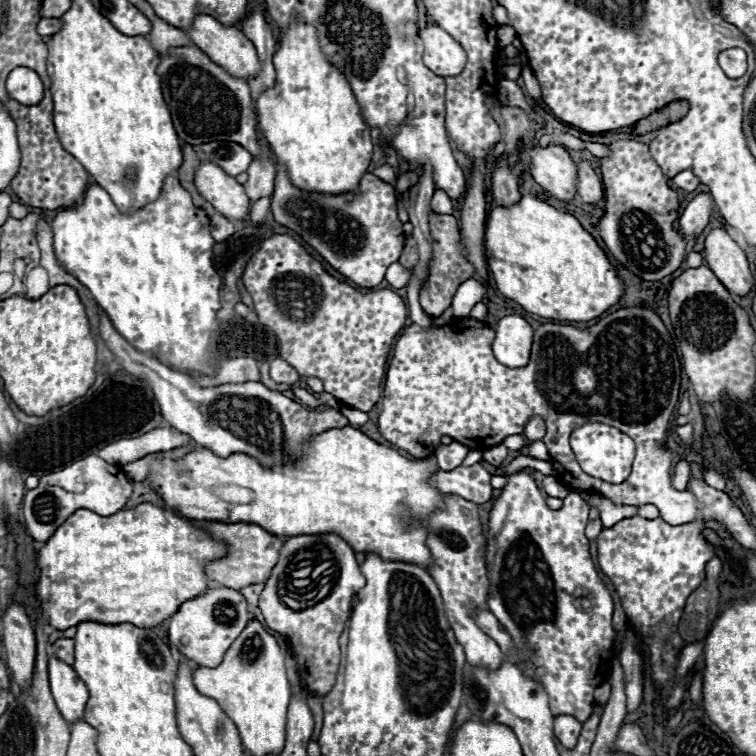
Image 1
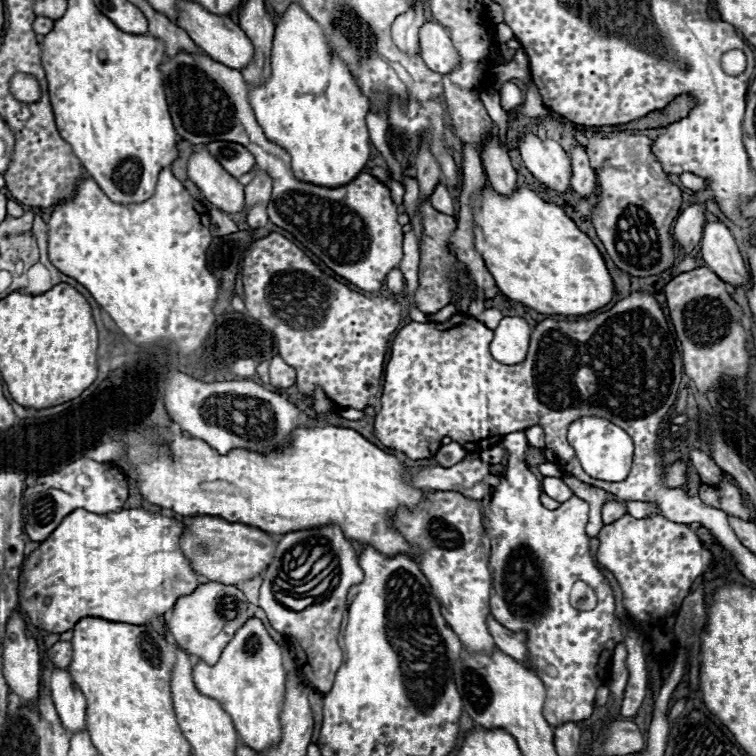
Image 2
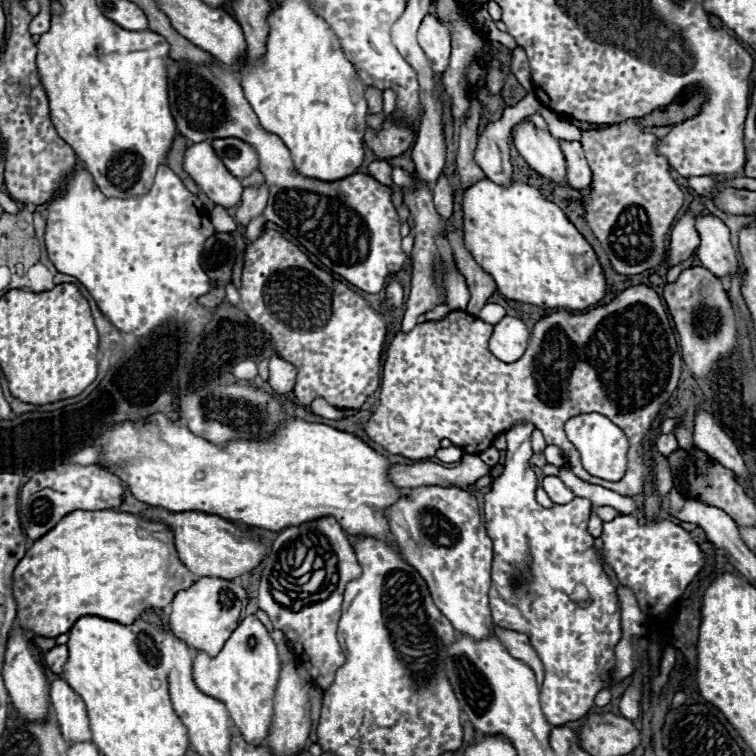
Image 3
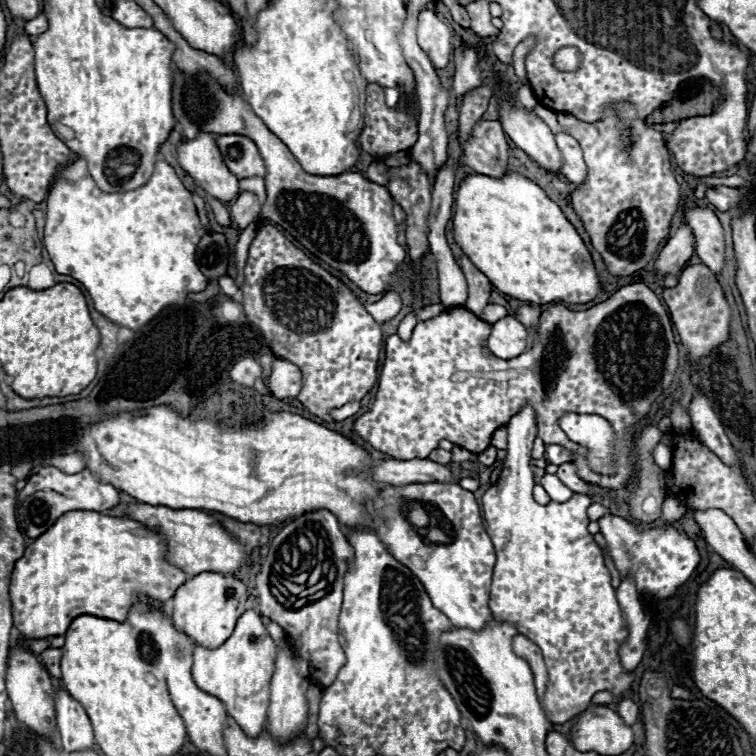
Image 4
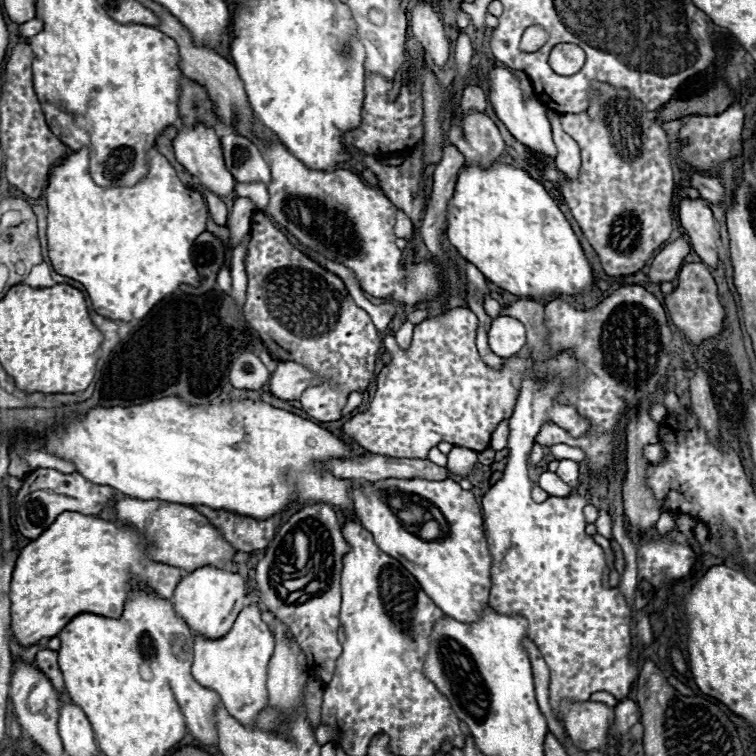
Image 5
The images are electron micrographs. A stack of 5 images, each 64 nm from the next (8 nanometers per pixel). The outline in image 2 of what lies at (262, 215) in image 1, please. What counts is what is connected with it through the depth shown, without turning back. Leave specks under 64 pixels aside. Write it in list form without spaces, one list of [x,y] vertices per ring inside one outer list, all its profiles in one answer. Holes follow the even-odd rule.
[[[256,206],[252,208],[252,212],[248,214],[248,226],[250,230],[260,230],[264,228],[268,222],[268,216],[266,216],[266,206]]]

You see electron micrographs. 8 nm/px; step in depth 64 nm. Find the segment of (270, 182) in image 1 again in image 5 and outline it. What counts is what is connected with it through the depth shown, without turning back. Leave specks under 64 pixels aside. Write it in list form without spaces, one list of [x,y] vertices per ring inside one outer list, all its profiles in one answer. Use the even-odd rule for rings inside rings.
[[[238,198],[232,206],[232,212],[228,214],[228,230],[230,230],[230,242],[234,246],[242,244],[244,238],[250,232],[250,216],[256,210],[256,206],[248,198]]]

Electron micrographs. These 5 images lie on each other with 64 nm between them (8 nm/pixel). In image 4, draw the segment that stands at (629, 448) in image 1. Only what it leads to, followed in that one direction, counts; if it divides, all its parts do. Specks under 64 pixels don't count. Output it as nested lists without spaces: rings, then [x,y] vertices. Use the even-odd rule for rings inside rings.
[[[566,412],[560,418],[560,426],[572,442],[584,444],[590,450],[588,460],[594,472],[614,474],[614,432],[608,422],[600,416]]]

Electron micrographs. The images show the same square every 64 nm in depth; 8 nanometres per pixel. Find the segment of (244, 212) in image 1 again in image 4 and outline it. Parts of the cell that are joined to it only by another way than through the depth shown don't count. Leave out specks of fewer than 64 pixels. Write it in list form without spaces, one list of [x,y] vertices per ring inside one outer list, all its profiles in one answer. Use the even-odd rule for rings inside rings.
[[[200,132],[196,138],[178,144],[178,162],[198,184],[220,202],[238,196],[238,178],[228,172],[214,134]]]

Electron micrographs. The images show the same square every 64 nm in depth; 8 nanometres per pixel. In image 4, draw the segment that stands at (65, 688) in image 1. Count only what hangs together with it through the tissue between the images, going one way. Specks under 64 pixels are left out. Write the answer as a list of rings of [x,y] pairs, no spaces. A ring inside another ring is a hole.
[[[64,688],[56,692],[56,726],[64,752],[82,752],[94,748],[94,734],[90,720],[78,700]]]

